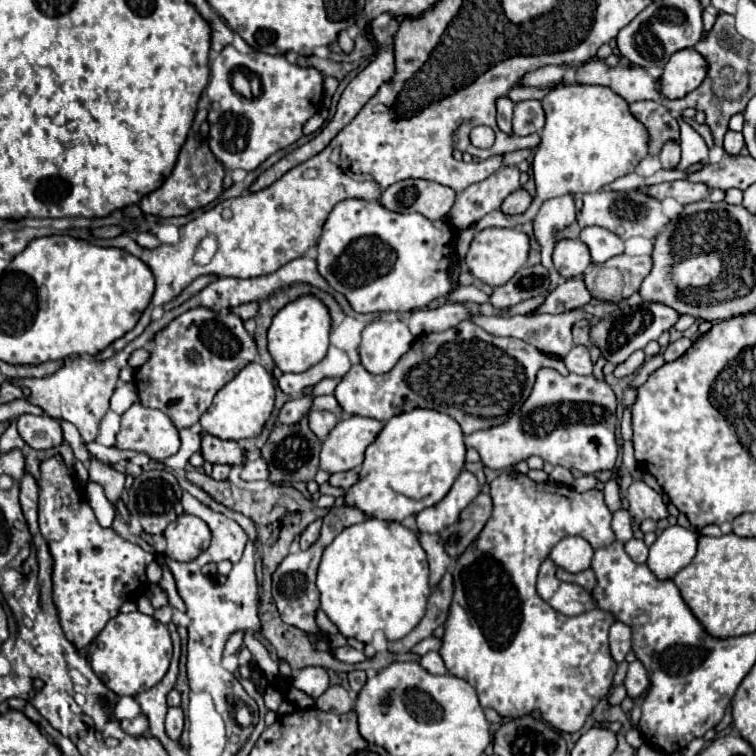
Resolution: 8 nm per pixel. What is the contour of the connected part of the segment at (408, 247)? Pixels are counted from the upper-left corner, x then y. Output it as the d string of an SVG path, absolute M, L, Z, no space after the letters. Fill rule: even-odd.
M343 200L333 208L327 222L323 224L317 242L317 270L335 292L341 292L347 298L355 312L411 312L425 308L431 300L447 296L451 292L451 266L455 258L455 242L455 230L447 220L431 222L417 212L389 212L381 208L377 200Z

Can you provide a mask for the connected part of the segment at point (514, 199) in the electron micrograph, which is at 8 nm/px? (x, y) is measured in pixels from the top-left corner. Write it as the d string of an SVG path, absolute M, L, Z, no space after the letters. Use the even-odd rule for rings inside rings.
M519 188L517 192L513 192L513 194L509 194L505 200L503 200L503 204L501 204L501 212L503 214L523 214L527 208L529 208L529 204L531 204L531 196L529 196L529 192L525 192L523 188Z

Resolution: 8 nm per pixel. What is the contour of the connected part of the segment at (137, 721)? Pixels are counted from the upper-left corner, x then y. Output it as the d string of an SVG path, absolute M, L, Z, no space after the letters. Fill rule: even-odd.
M137 716L133 720L121 720L121 728L129 736L143 736L147 732L147 720L143 716Z

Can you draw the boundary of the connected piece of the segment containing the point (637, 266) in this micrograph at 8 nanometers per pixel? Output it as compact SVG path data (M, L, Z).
M619 254L619 256L613 256L609 260L609 264L615 266L615 268L621 268L621 270L627 270L627 282L625 282L623 294L625 294L625 298L629 298L631 294L635 294L639 290L639 284L649 274L653 262L651 262L651 256L625 256L625 254Z

